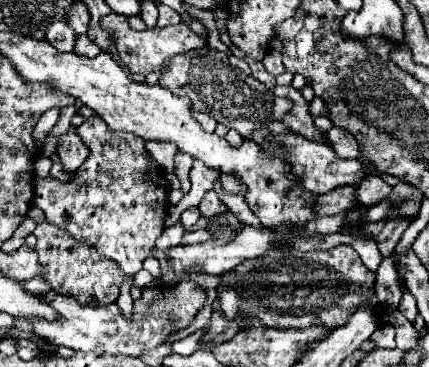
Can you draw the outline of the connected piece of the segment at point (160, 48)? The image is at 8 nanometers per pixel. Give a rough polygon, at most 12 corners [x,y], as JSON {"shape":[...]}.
{"shape":[[185,23],[121,29],[117,53],[131,73],[165,69],[203,47]]}

